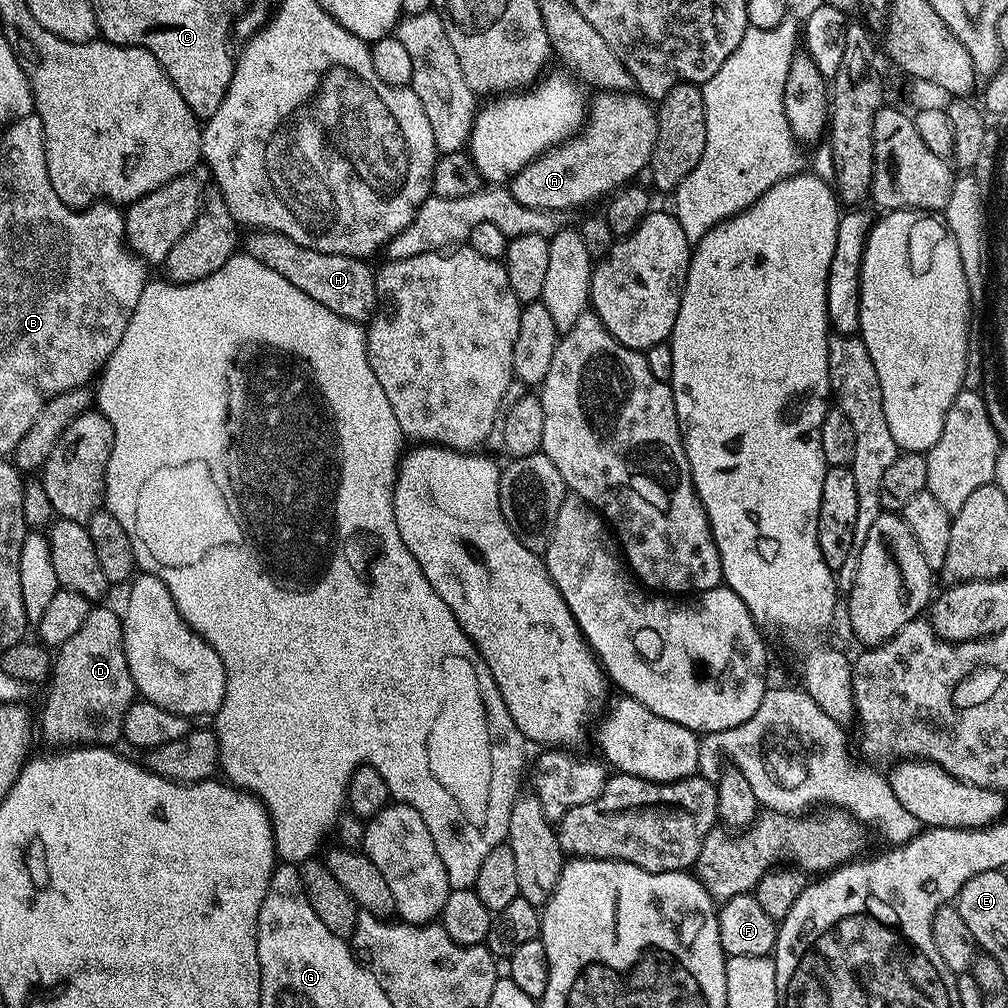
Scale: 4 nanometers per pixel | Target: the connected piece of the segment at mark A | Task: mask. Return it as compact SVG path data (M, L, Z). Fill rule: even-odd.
M597 91L593 96L586 108L584 126L571 140L544 152L511 177L511 194L522 206L549 212L580 208L599 196L615 193L649 167L656 145L657 109L635 91Z

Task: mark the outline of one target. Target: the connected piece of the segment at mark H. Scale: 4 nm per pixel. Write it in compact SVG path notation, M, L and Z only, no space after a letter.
M256 230L251 235L246 248L247 255L258 258L262 266L270 266L274 274L282 274L286 282L298 286L298 290L302 290L316 302L322 302L326 310L334 310L335 316L357 322L371 321L376 310L376 272L368 269L363 259L326 254L313 248L298 246L294 238L286 238L286 234L278 231Z

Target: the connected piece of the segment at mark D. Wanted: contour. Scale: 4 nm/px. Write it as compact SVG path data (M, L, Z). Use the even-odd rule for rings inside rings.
M96 606L86 614L86 622L82 622L82 626L78 626L78 631L70 638L66 638L66 642L60 645L54 656L52 665L52 675L50 677L50 685L52 684L52 693L44 700L44 709L38 714L38 732L44 735L44 740L56 750L63 750L69 746L112 746L115 740L121 739L124 730L124 719L126 718L126 710L130 710L130 706L137 699L138 693L134 686L134 678L130 678L130 666L126 662L126 650L124 649L124 626L122 616L119 611L111 612L108 608L100 608L104 606Z

